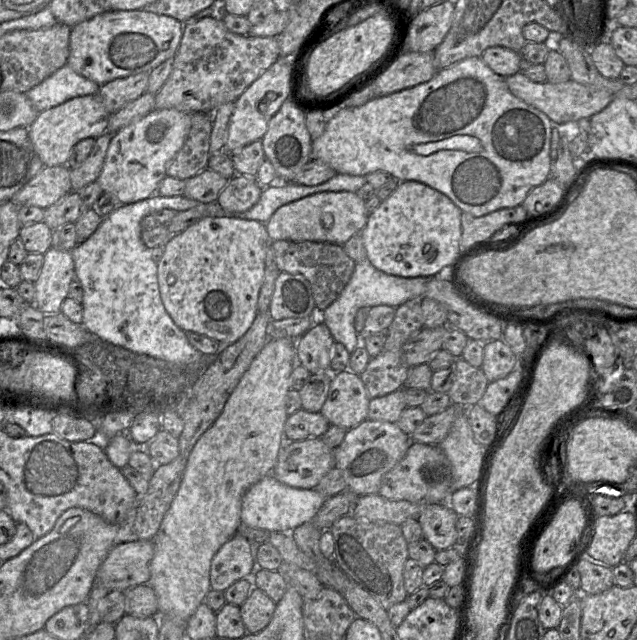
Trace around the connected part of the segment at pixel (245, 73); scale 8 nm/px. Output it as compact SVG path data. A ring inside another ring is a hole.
M219 16L196 17L184 24L180 45L174 56L172 72L155 94L154 109L176 109L181 112L214 112L218 106L235 102L238 97L280 58L277 37L238 35L230 32Z

